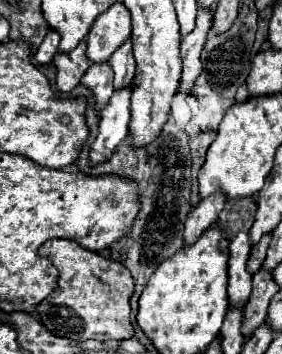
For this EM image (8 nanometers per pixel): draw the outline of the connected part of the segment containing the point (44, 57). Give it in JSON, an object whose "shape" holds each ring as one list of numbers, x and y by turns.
{"shape":[[48,30,48,34,46,34,46,38,44,38,44,42,40,44,40,48,38,48,38,52,36,52,36,62,40,62,40,64,48,64,48,62,52,62,52,58,54,58,54,54,58,52,58,44,60,44,60,34,56,32,56,30]]}

